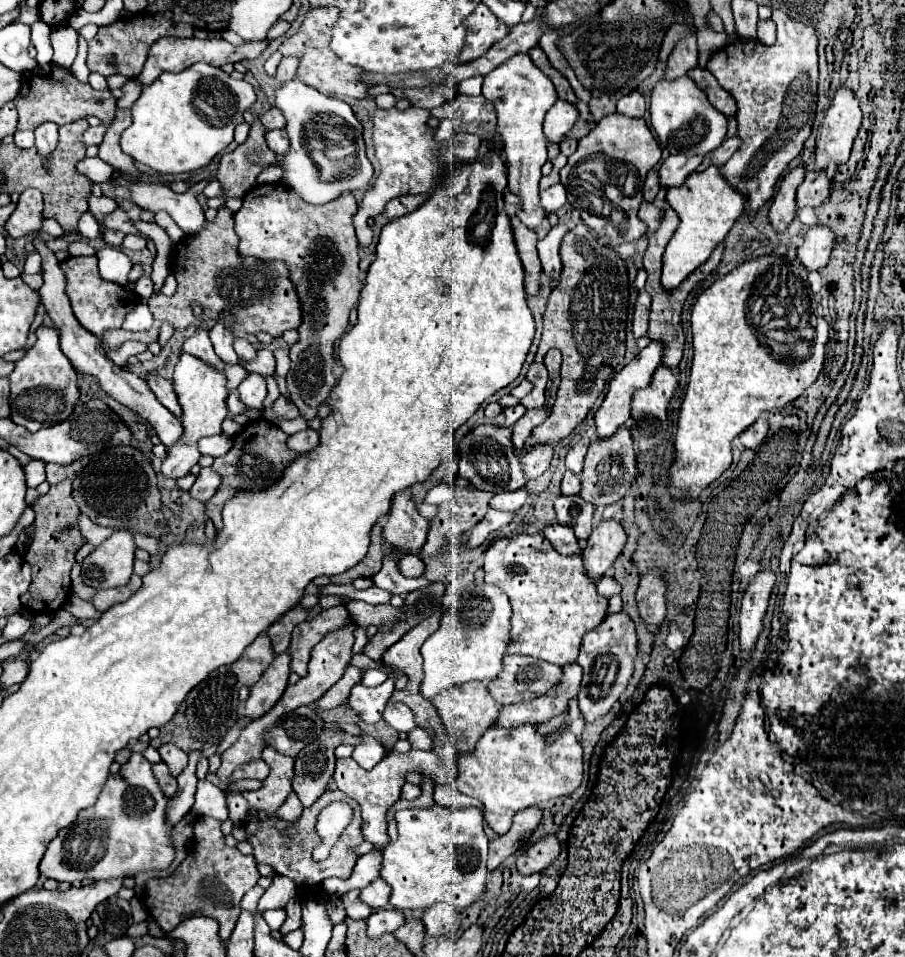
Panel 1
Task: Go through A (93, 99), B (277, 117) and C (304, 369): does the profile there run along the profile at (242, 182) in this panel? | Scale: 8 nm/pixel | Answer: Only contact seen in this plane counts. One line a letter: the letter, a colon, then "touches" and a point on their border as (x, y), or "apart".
A: apart
B: touches (262, 123)
C: touches (248, 190)

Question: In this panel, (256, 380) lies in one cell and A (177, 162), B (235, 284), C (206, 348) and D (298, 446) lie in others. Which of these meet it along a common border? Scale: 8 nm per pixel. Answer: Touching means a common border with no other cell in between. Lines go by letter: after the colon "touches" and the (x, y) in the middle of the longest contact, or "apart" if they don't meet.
A: apart
B: apart
C: apart
D: apart

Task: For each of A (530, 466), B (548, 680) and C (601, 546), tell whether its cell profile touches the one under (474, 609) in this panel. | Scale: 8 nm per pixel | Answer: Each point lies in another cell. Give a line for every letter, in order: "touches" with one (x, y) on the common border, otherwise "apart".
A: apart
B: touches (501, 669)
C: apart

